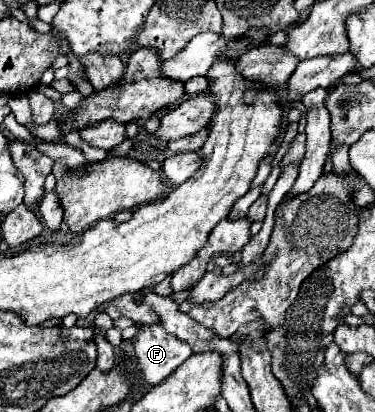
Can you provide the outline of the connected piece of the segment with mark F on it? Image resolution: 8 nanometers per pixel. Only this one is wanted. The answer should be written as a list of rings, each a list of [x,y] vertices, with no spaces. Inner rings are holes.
[[[150,325],[136,331],[134,355],[140,379],[154,387],[192,355],[192,347],[188,347],[186,341],[172,337],[162,325]]]

